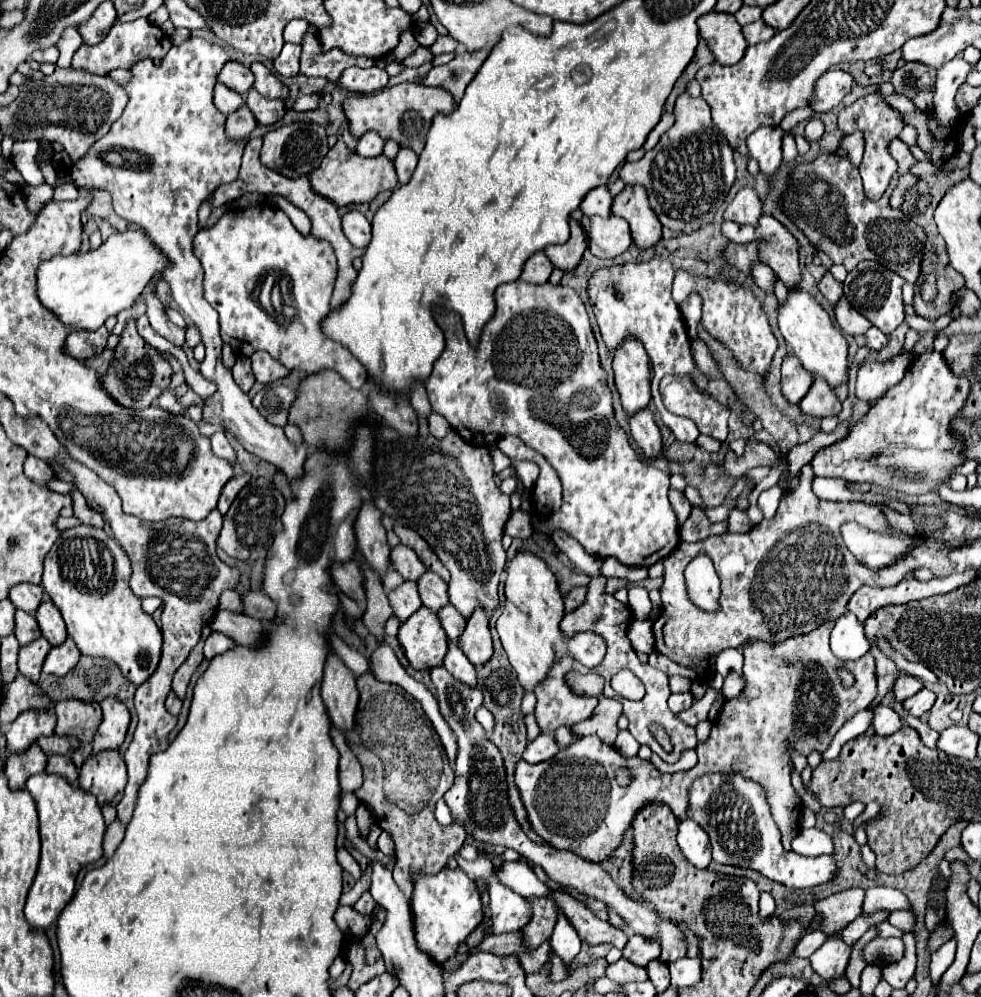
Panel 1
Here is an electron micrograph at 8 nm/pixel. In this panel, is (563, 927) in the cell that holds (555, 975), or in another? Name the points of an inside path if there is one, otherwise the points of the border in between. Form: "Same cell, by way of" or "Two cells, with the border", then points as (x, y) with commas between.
Two cells, with the border (551, 950), (566, 964), (566, 967), (570, 969)

